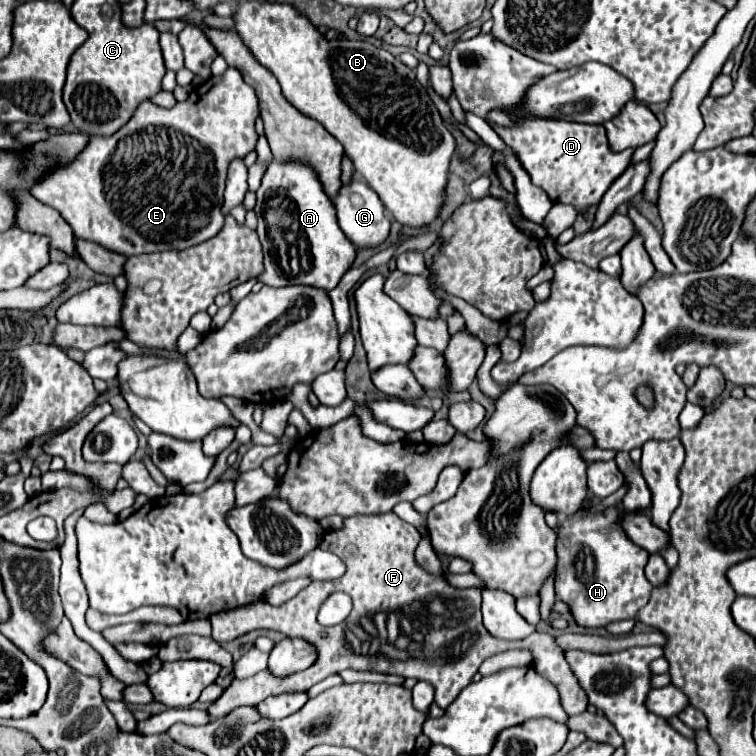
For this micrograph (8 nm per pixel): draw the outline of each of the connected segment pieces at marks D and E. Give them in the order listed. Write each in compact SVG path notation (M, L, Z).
M523 120L517 126L495 130L507 146L515 150L523 168L529 172L535 186L543 188L551 202L571 204L577 212L597 206L613 184L617 176L629 166L633 148L623 152L613 152L605 138L603 126L595 124L575 124L575 122L555 122L555 120Z
M227 68L221 76L211 76L191 90L185 102L173 108L161 108L153 102L143 102L131 122L117 130L111 138L91 138L87 150L55 174L49 174L31 190L43 204L55 208L73 228L75 236L95 242L123 256L137 256L165 250L185 250L197 246L223 228L223 186L227 166L233 158L255 148L257 132L257 96L245 84L235 68Z

